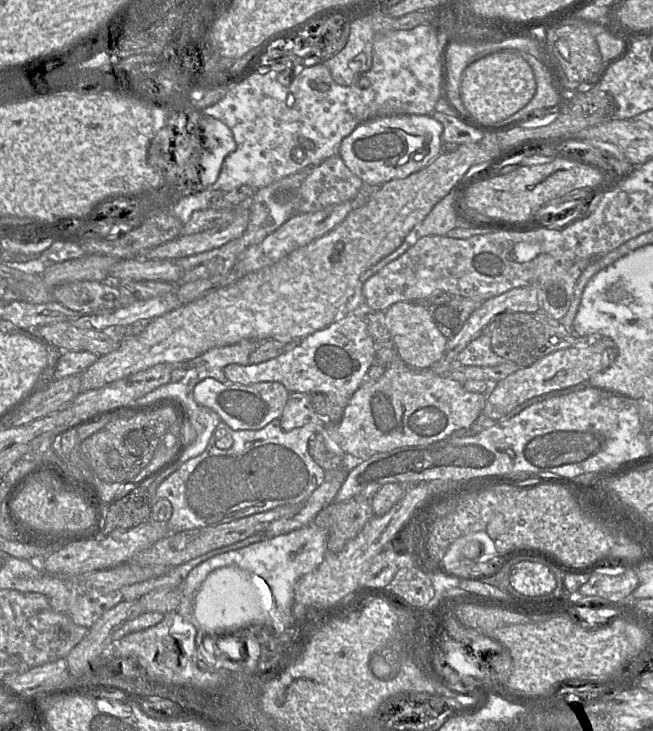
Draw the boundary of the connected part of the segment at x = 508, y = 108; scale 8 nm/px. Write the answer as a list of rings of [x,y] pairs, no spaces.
[[[506,50],[487,55],[463,71],[459,85],[459,98],[463,113],[483,123],[506,120],[533,97],[536,81],[532,68],[517,50]]]

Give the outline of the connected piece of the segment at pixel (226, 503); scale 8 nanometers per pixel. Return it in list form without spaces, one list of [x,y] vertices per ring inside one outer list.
[[[279,419],[259,430],[233,430],[220,421],[204,452],[183,462],[157,488],[156,495],[169,500],[173,508],[167,522],[169,534],[228,523],[284,505],[301,504],[323,482],[326,473],[309,454],[308,442],[315,433],[315,424],[285,431]]]

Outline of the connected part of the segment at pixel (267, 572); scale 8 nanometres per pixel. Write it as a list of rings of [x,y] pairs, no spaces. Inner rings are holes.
[[[310,523],[306,526],[303,526],[301,528],[295,529],[289,533],[281,534],[281,535],[275,536],[270,539],[255,542],[255,543],[252,543],[248,546],[245,546],[245,547],[237,549],[237,550],[231,550],[231,551],[227,551],[224,553],[217,554],[215,556],[212,556],[212,557],[206,559],[205,561],[203,561],[202,563],[200,563],[199,565],[197,565],[195,568],[193,568],[190,571],[190,573],[188,574],[188,576],[186,577],[185,581],[183,582],[183,584],[181,586],[181,600],[180,600],[180,604],[178,606],[177,612],[191,622],[191,616],[194,615],[194,598],[195,598],[197,591],[198,591],[200,585],[202,584],[202,582],[207,578],[207,576],[209,576],[212,572],[214,572],[217,569],[224,568],[224,567],[236,567],[236,568],[239,568],[240,570],[246,572],[246,574],[248,574],[249,576],[251,576],[253,578],[253,583],[255,583],[255,590],[257,593],[257,598],[260,601],[260,605],[262,606],[263,611],[267,611],[269,613],[269,625],[270,625],[270,610],[272,609],[272,604],[273,604],[274,598],[275,598],[275,604],[276,604],[277,610],[285,612],[285,614],[287,616],[292,616],[295,584],[303,575],[316,569],[323,561],[325,555],[326,555],[325,534],[323,534],[322,530],[318,526],[316,526],[315,524],[312,524],[312,523]]]

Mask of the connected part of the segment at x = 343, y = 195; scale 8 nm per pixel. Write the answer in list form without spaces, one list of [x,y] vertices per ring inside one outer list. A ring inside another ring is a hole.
[[[339,155],[329,157],[315,166],[300,187],[298,213],[309,213],[350,201],[357,195],[363,181],[344,163]]]

